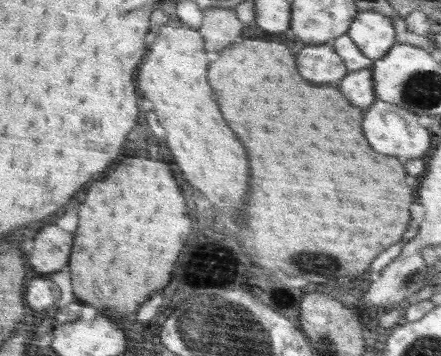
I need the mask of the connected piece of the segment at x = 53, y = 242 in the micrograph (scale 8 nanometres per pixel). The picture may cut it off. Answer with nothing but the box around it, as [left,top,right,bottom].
[28,225,72,274]

